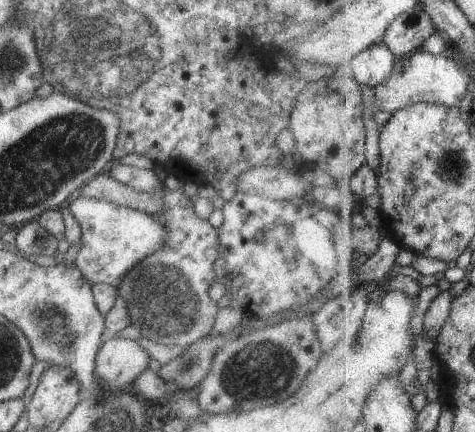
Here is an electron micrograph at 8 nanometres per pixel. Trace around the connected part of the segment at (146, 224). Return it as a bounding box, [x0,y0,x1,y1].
[67,197,165,288]

